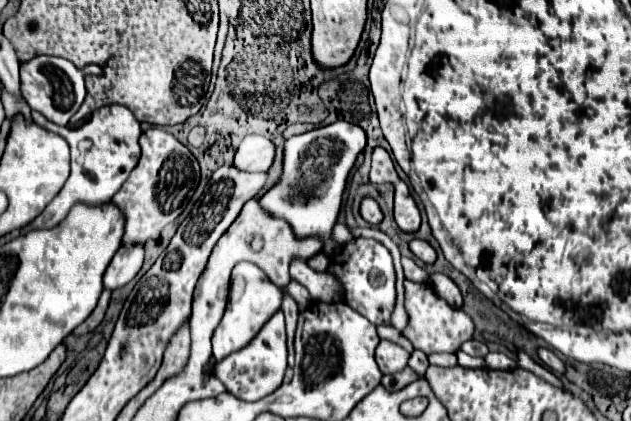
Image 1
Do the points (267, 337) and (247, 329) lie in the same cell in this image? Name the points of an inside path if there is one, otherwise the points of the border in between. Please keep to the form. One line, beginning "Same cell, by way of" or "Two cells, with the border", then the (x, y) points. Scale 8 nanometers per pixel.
Two cells, with the border (218, 362), (227, 358), (230, 354), (245, 348), (256, 337), (256, 334), (260, 332), (262, 326), (278, 310), (281, 310)

